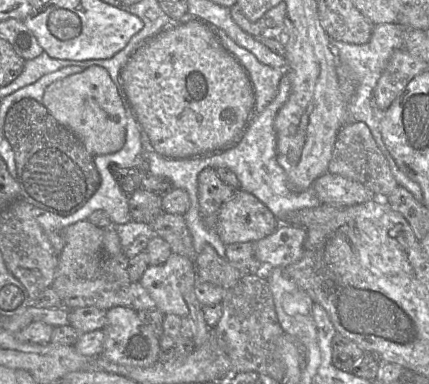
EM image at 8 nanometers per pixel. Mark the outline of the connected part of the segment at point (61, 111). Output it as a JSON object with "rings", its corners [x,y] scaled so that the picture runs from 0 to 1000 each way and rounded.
{"rings":[[[210,172],[117,219],[103,240],[98,271],[140,323],[186,359],[212,404],[261,401],[287,385],[294,292],[287,258],[245,177]]]}

